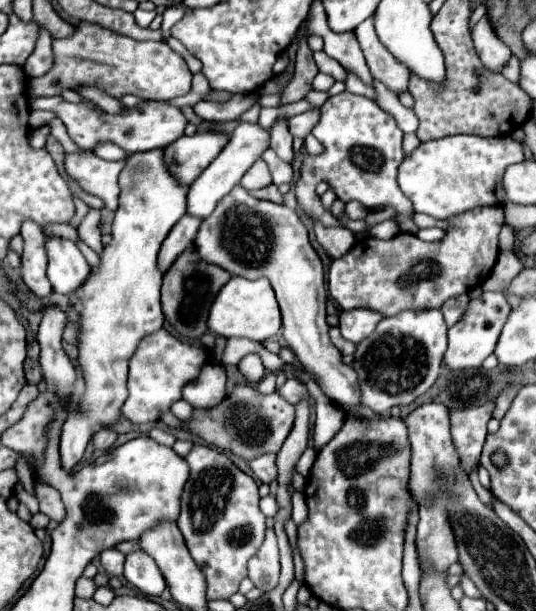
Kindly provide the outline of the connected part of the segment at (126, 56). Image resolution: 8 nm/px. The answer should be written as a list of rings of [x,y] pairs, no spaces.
[[[79,24],[75,34],[53,40],[55,66],[41,78],[29,80],[31,96],[59,96],[65,88],[91,84],[119,98],[133,94],[141,100],[171,100],[191,90],[191,70],[167,42],[137,42],[95,24]]]

